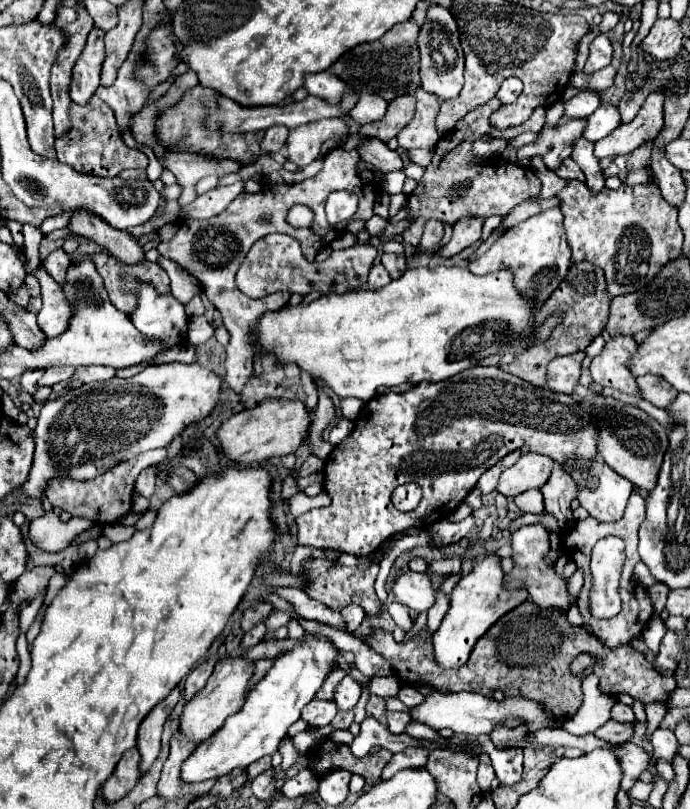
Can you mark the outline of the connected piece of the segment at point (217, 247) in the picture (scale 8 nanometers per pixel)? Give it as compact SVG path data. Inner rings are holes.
M335 148L325 156L323 170L317 176L307 178L297 184L269 184L269 186L263 186L263 190L257 194L239 194L221 214L213 216L211 220L197 220L197 218L181 220L177 234L169 242L161 242L157 246L157 250L163 258L177 262L185 272L189 272L199 282L199 286L205 290L205 296L209 298L209 302L221 312L225 328L229 326L231 340L227 344L225 382L229 384L229 388L233 392L241 394L243 386L253 376L255 346L251 346L253 344L251 342L251 326L265 312L283 308L291 297L289 292L276 292L271 296L265 296L263 300L251 300L243 292L239 292L235 286L235 274L237 274L239 266L243 264L245 254L249 252L253 242L257 242L259 238L263 238L271 232L285 232L285 234L293 236L295 240L299 240L299 244L303 248L303 256L309 262L313 262L317 252L325 246L325 242L329 244L331 240L337 238L339 228L329 226L329 222L325 218L325 200L327 200L327 194L333 190L355 192L359 196L359 210L357 210L355 218L369 220L373 216L373 204L375 204L379 186L375 186L375 184L365 186L363 180L357 176L357 164L359 164L357 150L345 152L341 148ZM295 204L303 204L313 210L315 218L309 228L295 230L293 226L287 224L287 212ZM309 232L311 232L311 236L309 236ZM311 246L315 246L315 248L311 248Z

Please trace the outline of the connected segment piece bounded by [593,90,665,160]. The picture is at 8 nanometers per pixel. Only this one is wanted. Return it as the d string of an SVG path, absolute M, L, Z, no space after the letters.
M661 90L649 94L639 114L633 118L633 122L615 128L613 134L595 142L595 150L593 150L595 158L603 160L603 158L617 158L629 154L645 140L655 138L663 126L663 102L665 98Z

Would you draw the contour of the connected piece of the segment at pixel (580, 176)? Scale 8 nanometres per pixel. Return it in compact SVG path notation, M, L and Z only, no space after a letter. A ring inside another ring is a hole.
M567 158L567 160L561 164L561 168L557 170L557 176L559 176L559 178L565 178L565 180L583 180L583 182L585 182L583 170L581 170L571 158Z

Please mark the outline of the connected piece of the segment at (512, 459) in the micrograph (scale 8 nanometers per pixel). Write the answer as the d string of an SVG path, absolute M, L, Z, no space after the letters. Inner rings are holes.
M513 450L511 454L507 454L507 458L501 458L495 466L491 466L491 468L479 478L479 482L477 482L477 486L481 488L481 494L493 492L495 486L497 486L497 482L499 482L499 474L501 474L505 468L513 466L513 464L519 460L519 456L521 456L521 450Z

